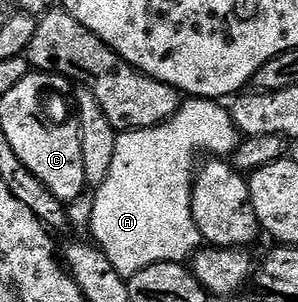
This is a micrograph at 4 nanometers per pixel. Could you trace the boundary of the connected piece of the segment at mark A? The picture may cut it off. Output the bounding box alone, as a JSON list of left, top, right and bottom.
[91,97,241,277]

